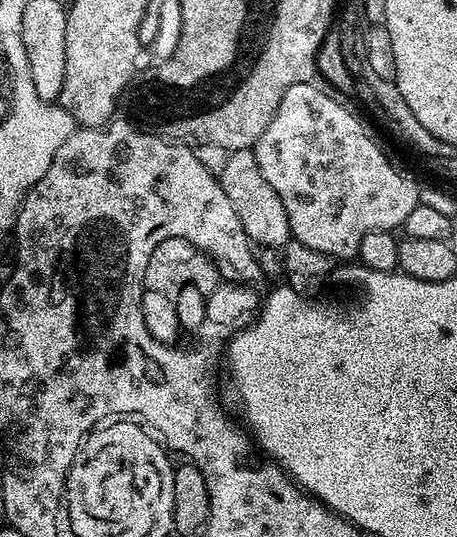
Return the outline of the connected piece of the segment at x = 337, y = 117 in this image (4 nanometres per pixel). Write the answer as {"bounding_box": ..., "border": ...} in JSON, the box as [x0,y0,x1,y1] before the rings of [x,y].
{"bounding_box":[254,81,422,260],"border":[[[310,81],[286,88],[286,96],[282,96],[274,120],[270,120],[266,132],[256,141],[254,153],[262,176],[266,176],[270,188],[274,188],[274,192],[282,196],[282,204],[286,204],[293,239],[306,244],[306,248],[329,254],[334,260],[352,260],[359,255],[366,232],[395,231],[403,227],[406,216],[421,205],[422,198],[415,180],[407,178],[384,155],[383,148],[368,135],[367,128],[340,103],[343,101],[327,89],[319,90],[316,85],[315,81]]]}

